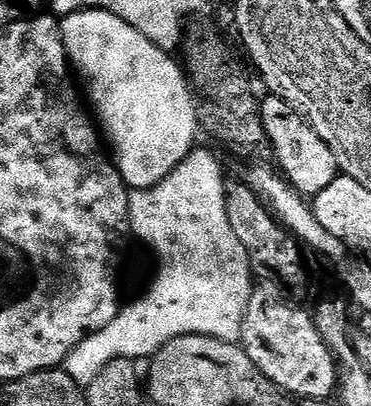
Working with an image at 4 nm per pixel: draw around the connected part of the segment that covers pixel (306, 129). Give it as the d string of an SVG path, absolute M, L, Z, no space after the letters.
M272 94L266 95L261 101L261 121L269 139L271 156L277 159L276 167L295 191L312 198L327 190L327 186L337 179L339 169L335 154L331 154L331 146L327 146L327 142L315 134L313 127L286 100L280 100Z

